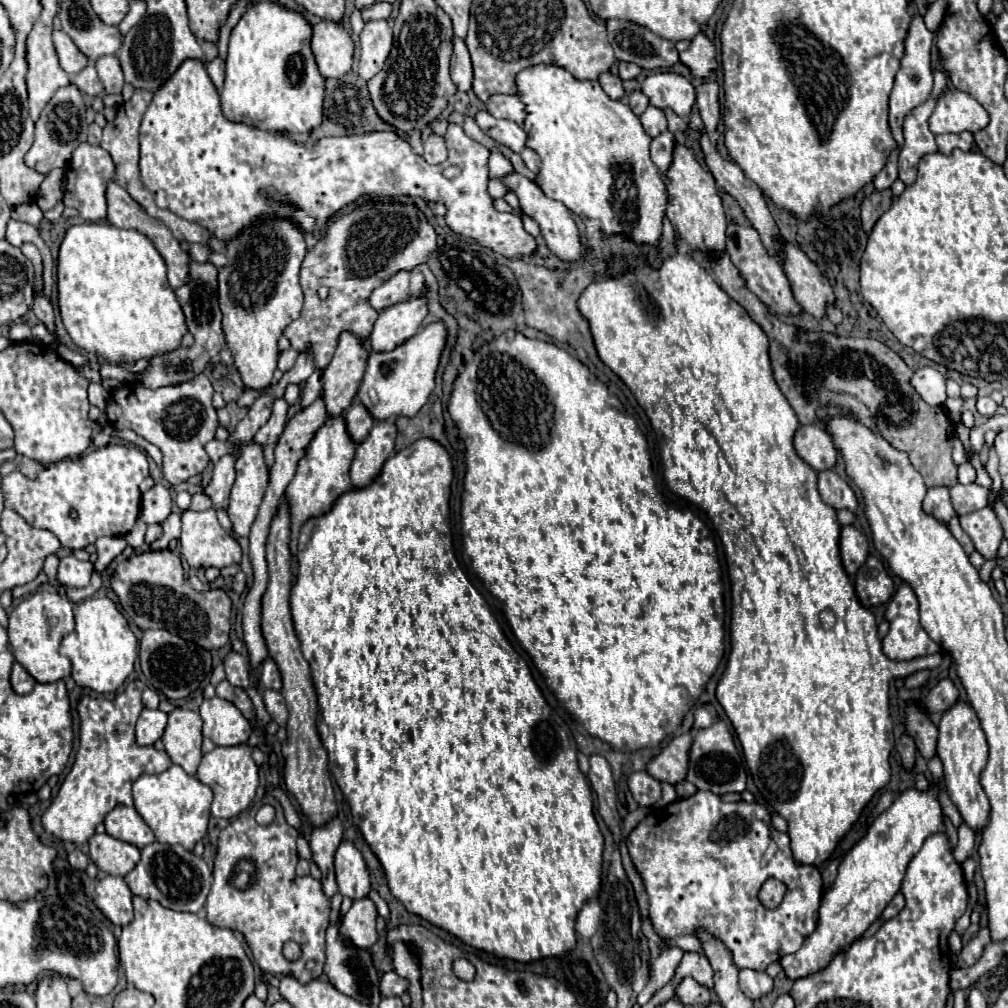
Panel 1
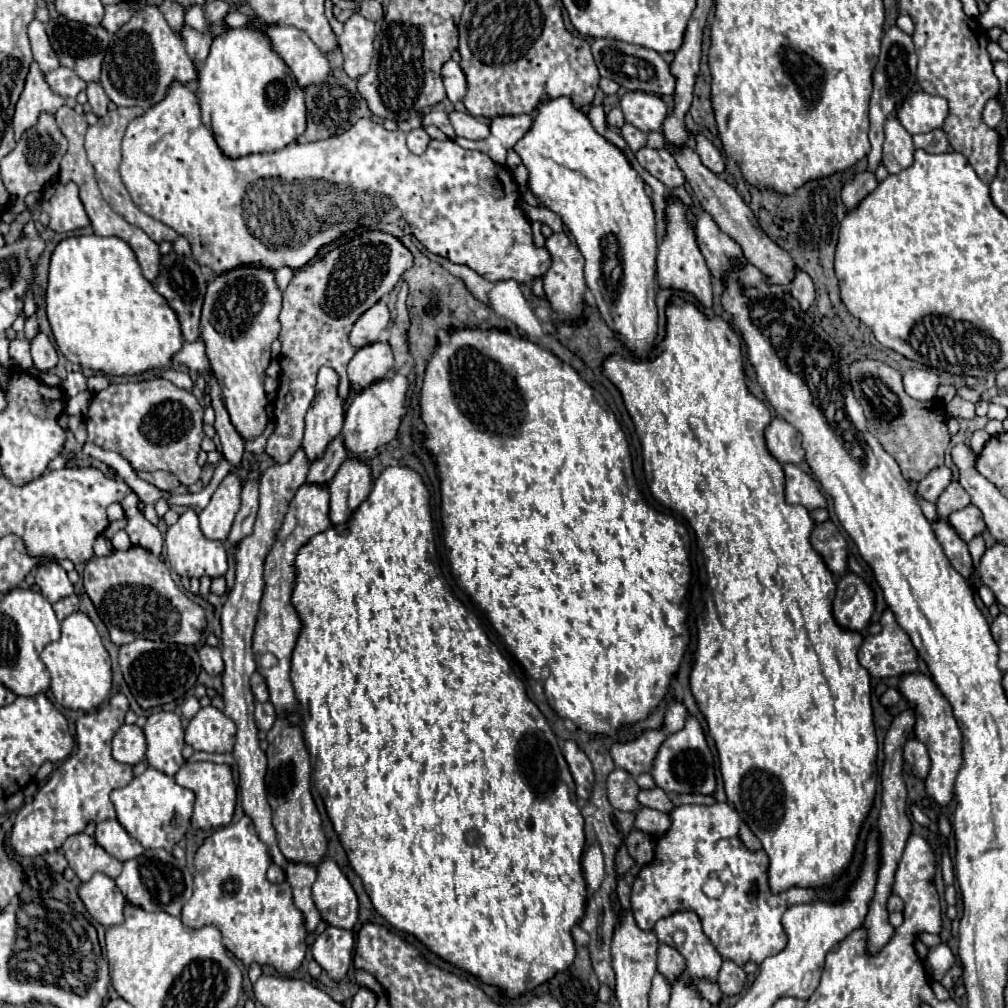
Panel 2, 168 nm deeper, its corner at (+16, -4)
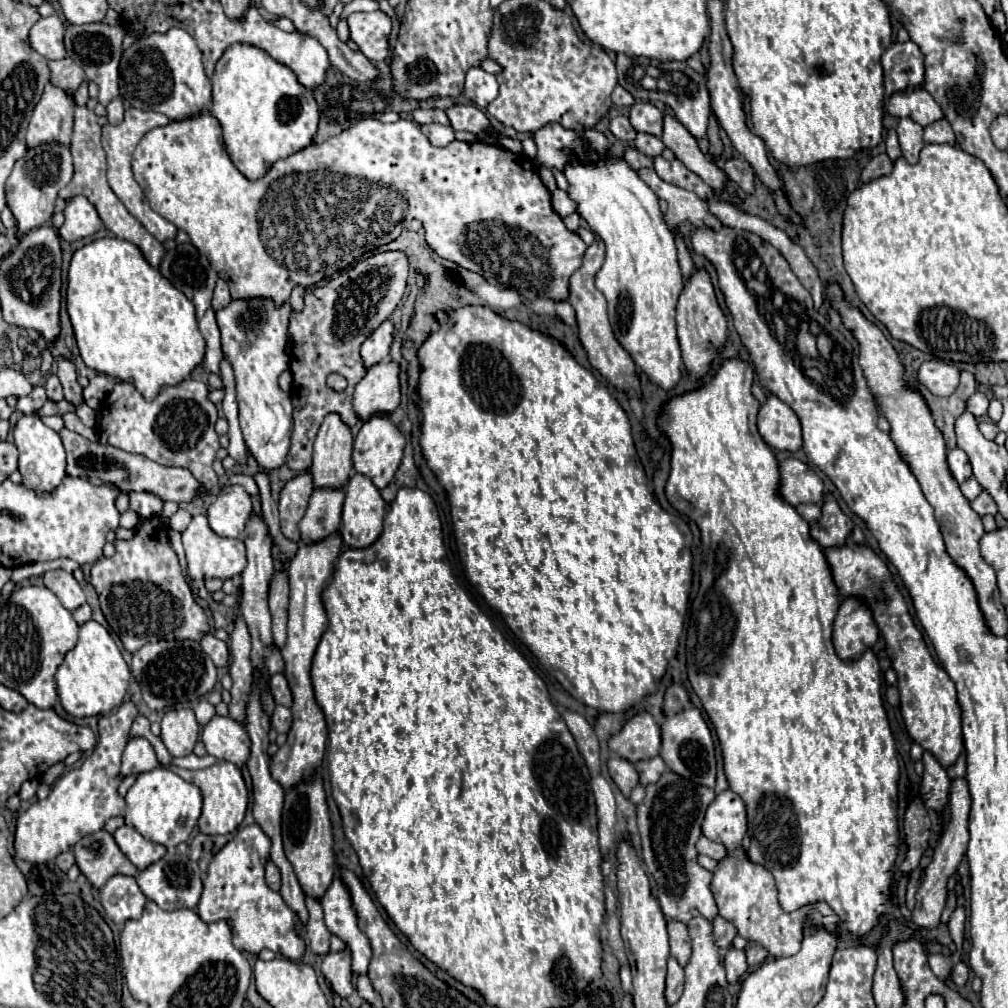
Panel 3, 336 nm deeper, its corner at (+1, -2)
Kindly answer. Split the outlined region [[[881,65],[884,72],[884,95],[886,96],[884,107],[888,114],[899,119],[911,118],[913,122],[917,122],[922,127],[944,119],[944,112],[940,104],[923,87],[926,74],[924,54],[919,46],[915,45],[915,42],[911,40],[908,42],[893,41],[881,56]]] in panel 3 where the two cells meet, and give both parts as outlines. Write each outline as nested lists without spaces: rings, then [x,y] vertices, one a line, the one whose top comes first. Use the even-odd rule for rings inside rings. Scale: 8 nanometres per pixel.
[[[893,41],[881,56],[886,99],[895,92],[924,85],[924,54],[915,42]]]
[[[923,86],[895,92],[884,102],[888,114],[901,118],[911,118],[922,127],[944,119],[940,104],[928,94]]]

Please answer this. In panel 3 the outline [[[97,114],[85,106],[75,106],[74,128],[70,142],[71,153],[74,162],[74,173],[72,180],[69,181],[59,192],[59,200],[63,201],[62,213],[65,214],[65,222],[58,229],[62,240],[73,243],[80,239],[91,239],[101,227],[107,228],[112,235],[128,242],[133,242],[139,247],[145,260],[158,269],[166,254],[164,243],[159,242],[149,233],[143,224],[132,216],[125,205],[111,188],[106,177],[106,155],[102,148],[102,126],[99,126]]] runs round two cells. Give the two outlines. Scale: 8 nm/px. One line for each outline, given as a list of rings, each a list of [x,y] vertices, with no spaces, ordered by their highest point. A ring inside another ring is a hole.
[[[75,106],[74,110],[74,128],[72,129],[72,138],[70,142],[71,153],[74,162],[74,173],[72,180],[69,181],[64,188],[59,192],[59,200],[65,202],[68,198],[75,195],[86,196],[87,200],[95,206],[99,217],[103,221],[104,227],[110,231],[112,235],[128,242],[133,242],[135,246],[139,247],[145,260],[149,264],[158,269],[166,254],[164,243],[159,242],[153,235],[149,233],[143,224],[132,216],[125,205],[111,188],[106,177],[106,155],[102,148],[102,126],[99,126],[97,121],[97,114],[85,106]]]
[[[75,195],[62,205],[65,205],[61,208],[65,222],[58,229],[62,240],[71,244],[83,238],[89,240],[104,226],[97,209],[86,196]]]

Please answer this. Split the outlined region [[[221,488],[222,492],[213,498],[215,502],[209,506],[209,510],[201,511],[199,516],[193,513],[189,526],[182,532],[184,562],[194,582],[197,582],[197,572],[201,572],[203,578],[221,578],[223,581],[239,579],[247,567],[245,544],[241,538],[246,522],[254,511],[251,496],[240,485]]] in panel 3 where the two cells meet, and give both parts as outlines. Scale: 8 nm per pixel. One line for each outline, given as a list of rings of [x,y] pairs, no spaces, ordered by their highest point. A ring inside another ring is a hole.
[[[240,485],[221,488],[222,492],[213,498],[215,502],[209,510],[204,510],[209,526],[219,536],[240,539],[254,511],[251,496]]]
[[[201,511],[199,516],[193,513],[189,526],[182,532],[182,542],[187,573],[194,582],[197,582],[197,572],[201,572],[203,578],[221,578],[223,581],[239,579],[247,567],[246,549],[242,539],[224,538],[215,534],[209,526],[205,511]]]

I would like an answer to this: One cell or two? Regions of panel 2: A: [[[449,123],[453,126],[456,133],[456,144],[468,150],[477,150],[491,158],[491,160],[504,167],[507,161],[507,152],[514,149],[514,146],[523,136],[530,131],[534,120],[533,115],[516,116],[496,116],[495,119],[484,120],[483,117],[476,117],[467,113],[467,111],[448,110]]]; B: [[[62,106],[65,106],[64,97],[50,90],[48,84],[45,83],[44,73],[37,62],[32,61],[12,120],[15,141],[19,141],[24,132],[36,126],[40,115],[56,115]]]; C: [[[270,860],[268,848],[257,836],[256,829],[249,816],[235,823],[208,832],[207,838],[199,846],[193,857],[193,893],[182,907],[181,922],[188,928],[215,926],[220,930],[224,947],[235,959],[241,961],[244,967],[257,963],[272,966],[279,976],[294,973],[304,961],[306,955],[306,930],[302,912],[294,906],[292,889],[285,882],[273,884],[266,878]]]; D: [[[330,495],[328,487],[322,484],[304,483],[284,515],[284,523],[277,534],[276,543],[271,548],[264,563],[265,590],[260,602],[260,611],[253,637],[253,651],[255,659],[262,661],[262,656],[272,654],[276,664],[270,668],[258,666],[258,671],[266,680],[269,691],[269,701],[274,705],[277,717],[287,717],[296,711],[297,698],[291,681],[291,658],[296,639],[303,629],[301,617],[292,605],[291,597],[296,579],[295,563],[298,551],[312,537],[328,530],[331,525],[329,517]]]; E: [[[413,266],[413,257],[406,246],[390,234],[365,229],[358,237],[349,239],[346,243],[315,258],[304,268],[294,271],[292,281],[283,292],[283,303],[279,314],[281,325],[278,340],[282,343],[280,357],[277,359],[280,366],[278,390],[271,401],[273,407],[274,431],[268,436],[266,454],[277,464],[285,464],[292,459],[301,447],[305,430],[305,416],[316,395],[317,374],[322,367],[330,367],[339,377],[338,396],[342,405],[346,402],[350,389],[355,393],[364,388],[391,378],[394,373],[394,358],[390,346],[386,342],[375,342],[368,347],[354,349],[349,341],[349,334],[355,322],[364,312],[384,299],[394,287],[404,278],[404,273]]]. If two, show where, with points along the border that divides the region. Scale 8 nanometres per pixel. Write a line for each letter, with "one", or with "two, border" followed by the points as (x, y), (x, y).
A: two, border (488, 120), (489, 131), (485, 137), (481, 139), (457, 137)
B: one
C: one
D: one
E: two, border (357, 349), (346, 366), (346, 375), (351, 388)

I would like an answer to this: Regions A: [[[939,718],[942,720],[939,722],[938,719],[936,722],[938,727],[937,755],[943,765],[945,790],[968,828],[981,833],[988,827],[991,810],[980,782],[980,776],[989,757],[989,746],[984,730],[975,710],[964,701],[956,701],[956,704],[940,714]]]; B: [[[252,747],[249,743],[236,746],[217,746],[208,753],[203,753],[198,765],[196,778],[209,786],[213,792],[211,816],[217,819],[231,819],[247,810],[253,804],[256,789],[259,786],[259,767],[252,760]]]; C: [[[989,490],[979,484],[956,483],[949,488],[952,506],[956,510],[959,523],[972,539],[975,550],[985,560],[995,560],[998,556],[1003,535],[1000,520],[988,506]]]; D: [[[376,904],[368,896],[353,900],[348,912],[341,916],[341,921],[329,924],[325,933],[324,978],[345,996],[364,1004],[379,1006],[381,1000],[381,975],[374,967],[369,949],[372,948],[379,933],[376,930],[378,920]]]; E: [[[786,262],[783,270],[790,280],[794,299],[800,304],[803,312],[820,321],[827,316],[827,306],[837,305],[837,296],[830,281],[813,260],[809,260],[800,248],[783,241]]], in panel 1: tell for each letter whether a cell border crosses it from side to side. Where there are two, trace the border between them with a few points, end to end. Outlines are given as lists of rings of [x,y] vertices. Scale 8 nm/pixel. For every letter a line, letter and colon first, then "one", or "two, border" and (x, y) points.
A: one
B: one
C: two, border (987, 507), (984, 506), (958, 516)
D: two, border (341, 921), (339, 931), (352, 943), (368, 949)
E: one

